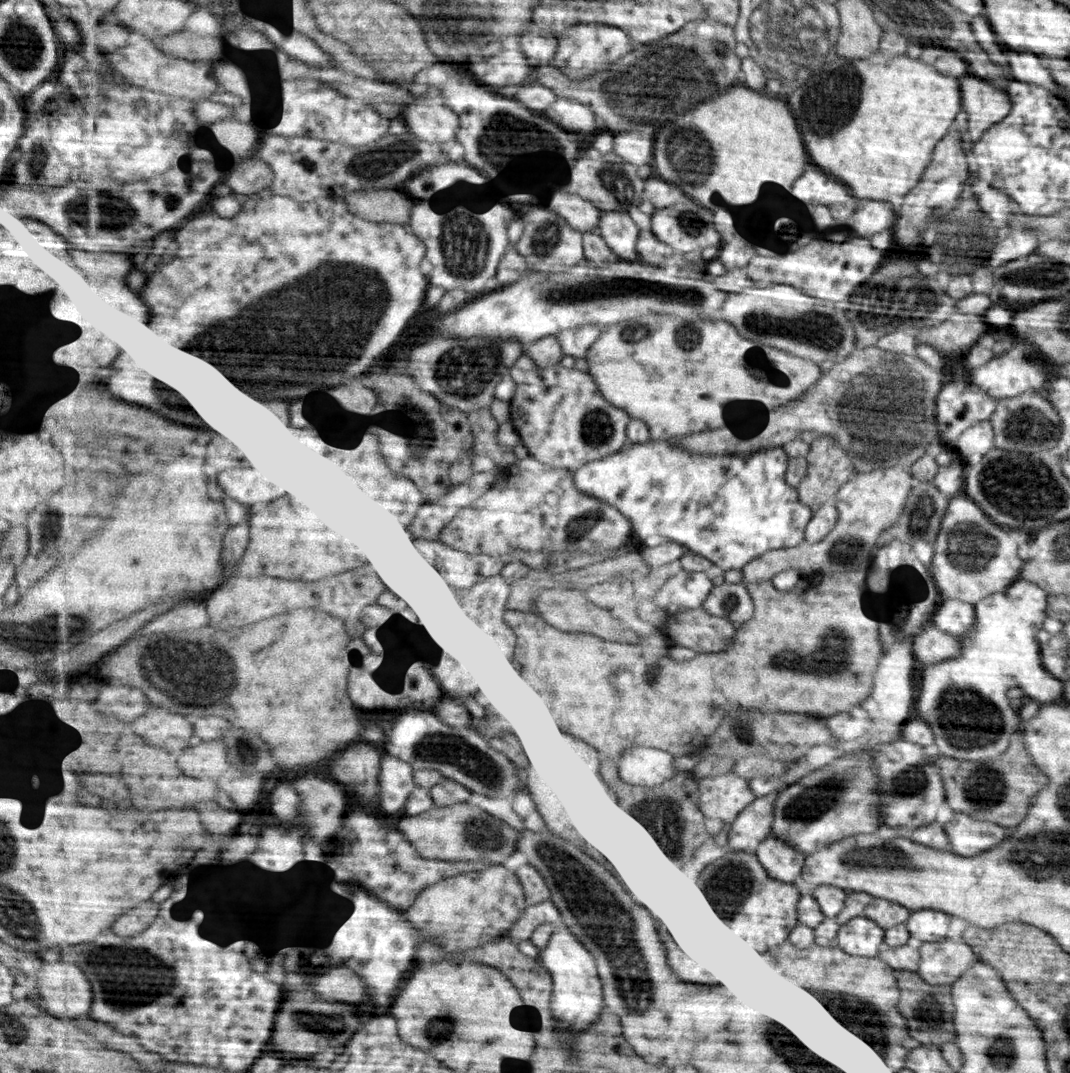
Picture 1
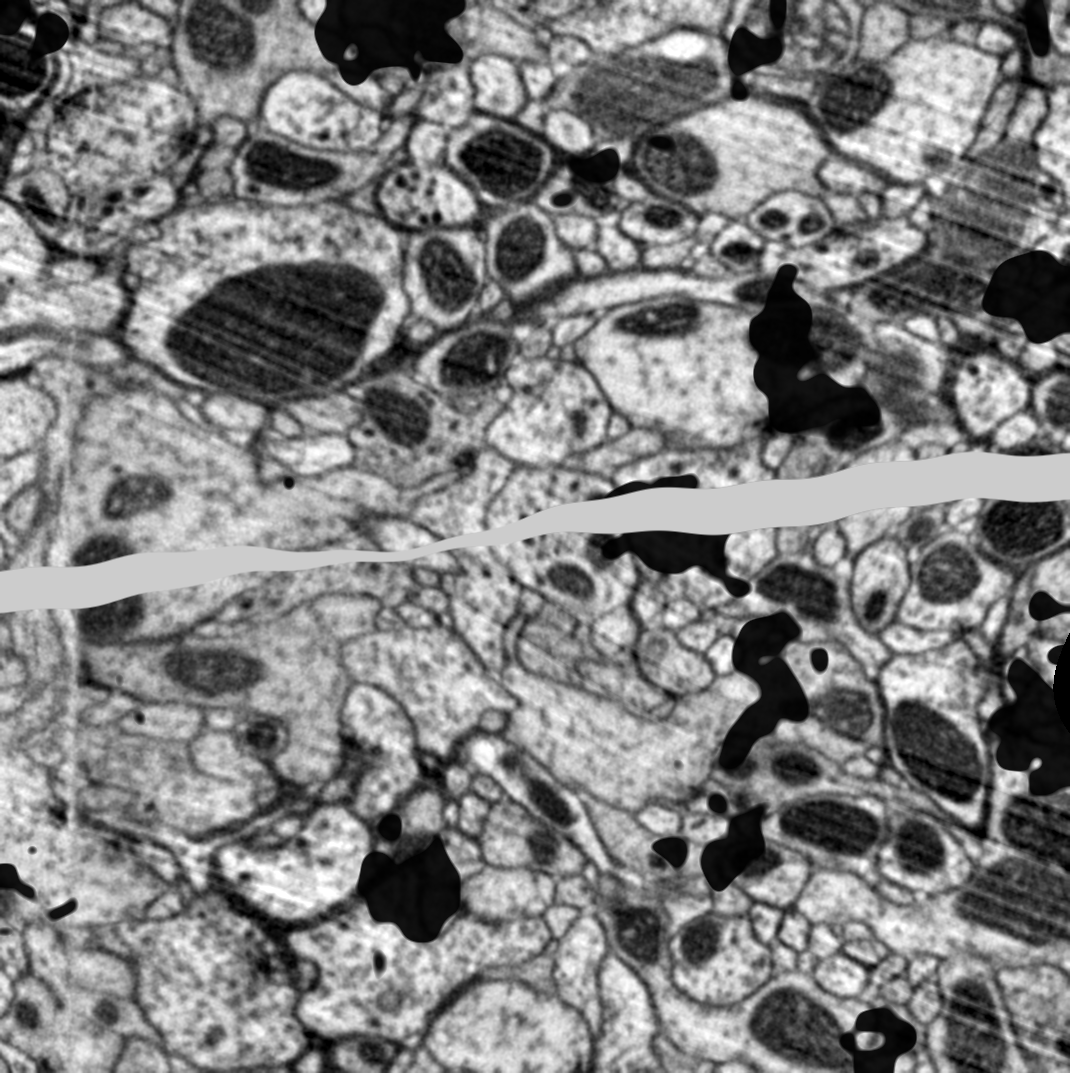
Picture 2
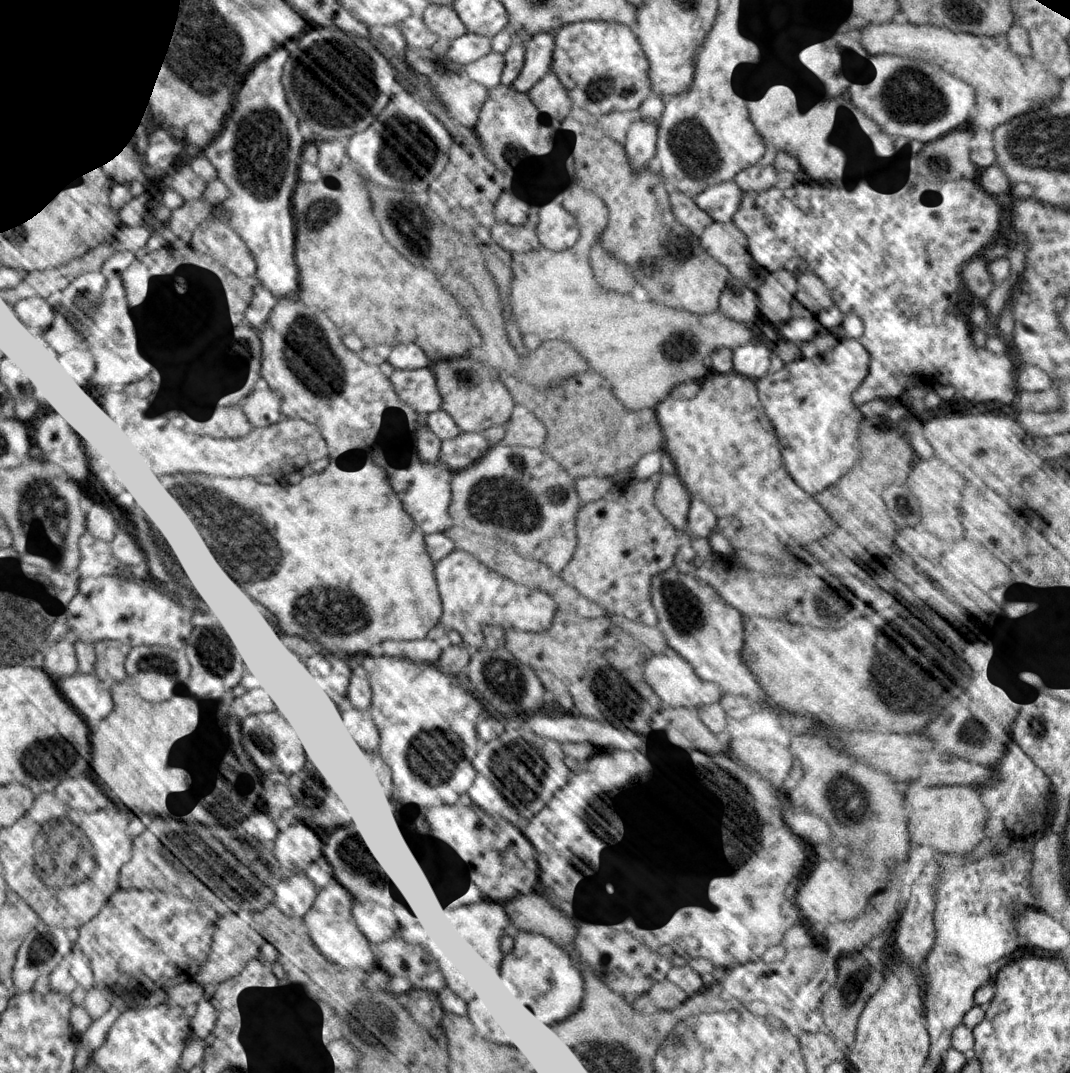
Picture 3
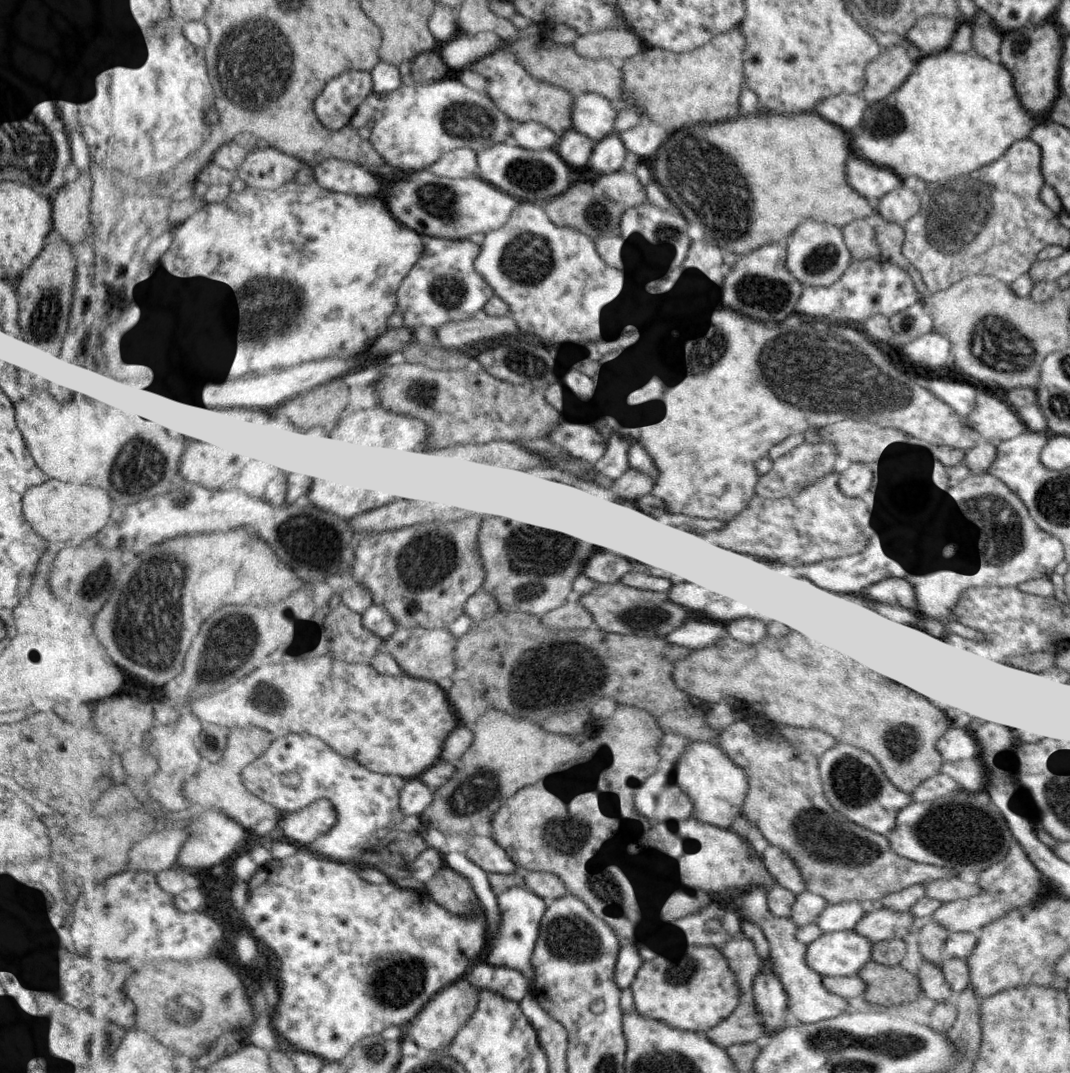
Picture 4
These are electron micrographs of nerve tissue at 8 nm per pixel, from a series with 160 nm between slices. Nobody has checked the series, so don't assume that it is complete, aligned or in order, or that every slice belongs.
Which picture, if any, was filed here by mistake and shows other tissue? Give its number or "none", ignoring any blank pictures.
none

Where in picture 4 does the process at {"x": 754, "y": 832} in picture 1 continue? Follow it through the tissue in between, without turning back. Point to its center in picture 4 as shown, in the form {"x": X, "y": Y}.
{"x": 739, "y": 950}

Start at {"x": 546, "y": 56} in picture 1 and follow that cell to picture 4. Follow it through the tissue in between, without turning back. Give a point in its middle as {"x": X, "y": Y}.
{"x": 595, "y": 115}

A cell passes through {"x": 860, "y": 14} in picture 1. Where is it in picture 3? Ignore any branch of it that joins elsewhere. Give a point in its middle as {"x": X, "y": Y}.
{"x": 3, "y": 806}

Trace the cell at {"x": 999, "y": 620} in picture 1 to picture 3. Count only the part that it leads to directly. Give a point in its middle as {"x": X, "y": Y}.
{"x": 258, "y": 151}

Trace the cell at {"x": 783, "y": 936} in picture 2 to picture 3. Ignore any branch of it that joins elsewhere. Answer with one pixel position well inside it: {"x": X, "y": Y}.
{"x": 488, "y": 70}

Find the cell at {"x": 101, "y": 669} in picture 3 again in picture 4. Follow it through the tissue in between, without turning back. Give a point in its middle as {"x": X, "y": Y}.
{"x": 859, "y": 237}

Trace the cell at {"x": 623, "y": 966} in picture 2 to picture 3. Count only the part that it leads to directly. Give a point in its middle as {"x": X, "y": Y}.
{"x": 680, "y": 1}

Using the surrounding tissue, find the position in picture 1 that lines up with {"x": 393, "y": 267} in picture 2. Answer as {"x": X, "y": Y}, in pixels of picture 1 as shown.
{"x": 415, "y": 258}

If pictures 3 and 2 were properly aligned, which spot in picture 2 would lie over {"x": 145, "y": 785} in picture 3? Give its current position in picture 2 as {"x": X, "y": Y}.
{"x": 762, "y": 128}

